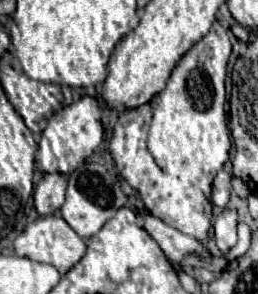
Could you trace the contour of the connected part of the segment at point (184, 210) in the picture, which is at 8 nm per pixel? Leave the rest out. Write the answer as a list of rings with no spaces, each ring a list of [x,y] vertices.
[[[216,21],[212,29],[174,67],[164,91],[156,93],[148,103],[120,113],[114,127],[114,137],[110,141],[110,153],[118,171],[142,195],[146,209],[154,217],[162,219],[166,225],[198,241],[204,241],[208,237],[210,219],[212,219],[212,203],[210,203],[212,179],[228,161],[228,151],[232,145],[224,106],[227,102],[224,79],[226,79],[230,49],[232,43],[228,31]]]

